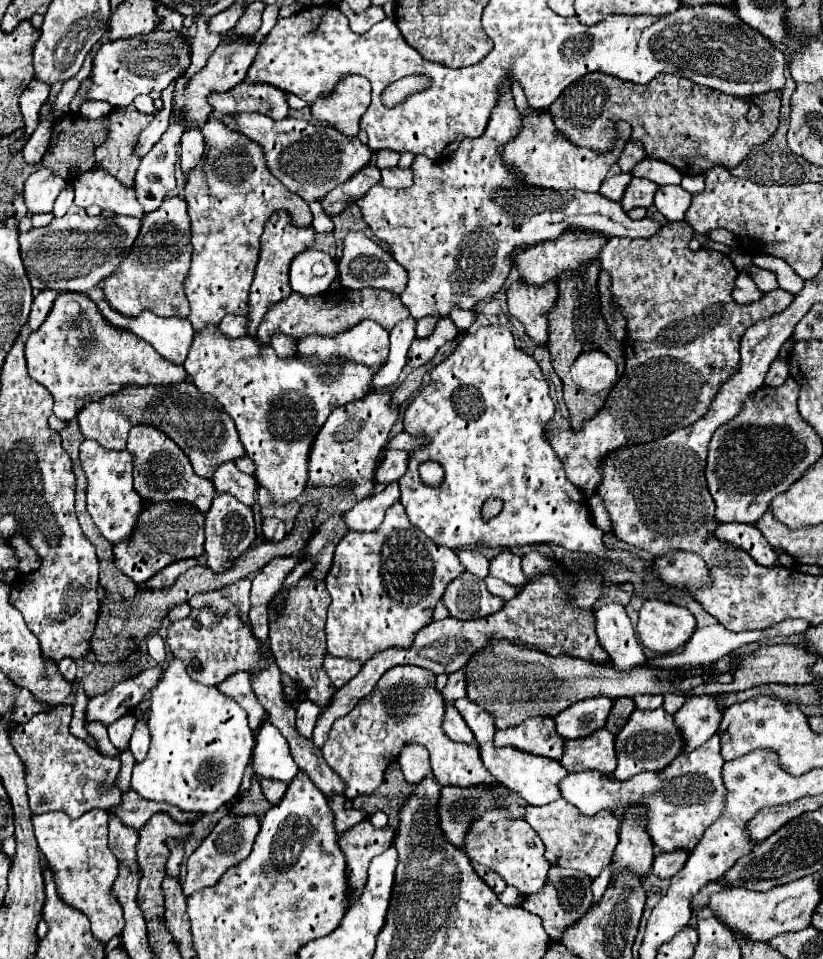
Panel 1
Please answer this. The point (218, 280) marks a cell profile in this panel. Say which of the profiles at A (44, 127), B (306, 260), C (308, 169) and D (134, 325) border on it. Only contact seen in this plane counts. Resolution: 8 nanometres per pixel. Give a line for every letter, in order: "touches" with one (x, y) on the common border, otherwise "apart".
A: apart
B: apart
C: touches (270, 170)
D: touches (191, 324)

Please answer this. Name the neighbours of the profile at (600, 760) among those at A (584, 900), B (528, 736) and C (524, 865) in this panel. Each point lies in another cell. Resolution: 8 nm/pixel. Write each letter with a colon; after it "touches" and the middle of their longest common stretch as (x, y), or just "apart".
A: apart
B: touches (563, 749)
C: apart

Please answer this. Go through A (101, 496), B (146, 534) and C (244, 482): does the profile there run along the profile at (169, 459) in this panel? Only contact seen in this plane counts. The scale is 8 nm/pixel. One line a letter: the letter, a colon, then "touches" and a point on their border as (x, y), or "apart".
A: touches (132, 477)
B: touches (178, 501)
C: touches (213, 485)

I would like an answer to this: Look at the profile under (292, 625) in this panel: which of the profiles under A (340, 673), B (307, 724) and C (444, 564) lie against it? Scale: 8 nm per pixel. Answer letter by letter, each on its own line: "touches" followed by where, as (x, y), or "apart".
A: touches (327, 673)
B: touches (313, 702)
C: touches (326, 614)

